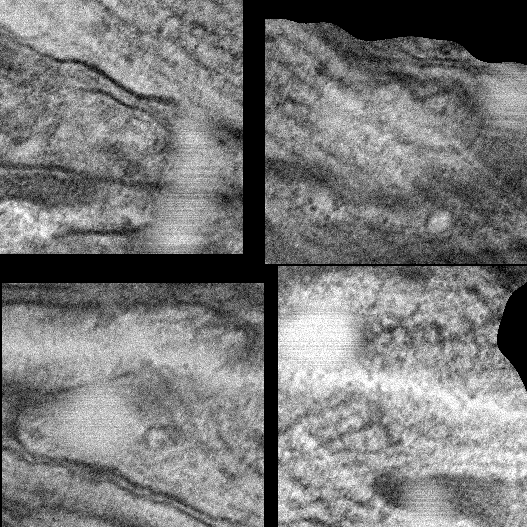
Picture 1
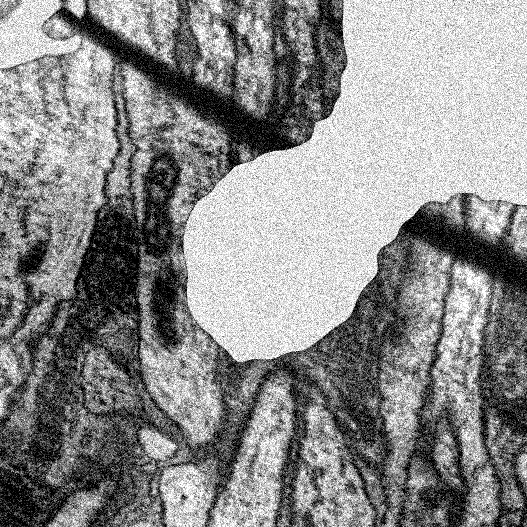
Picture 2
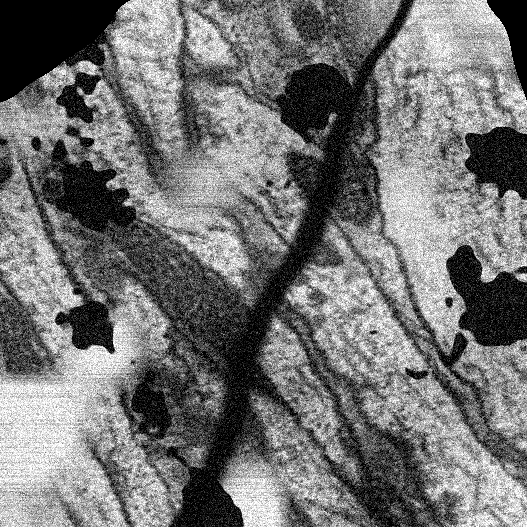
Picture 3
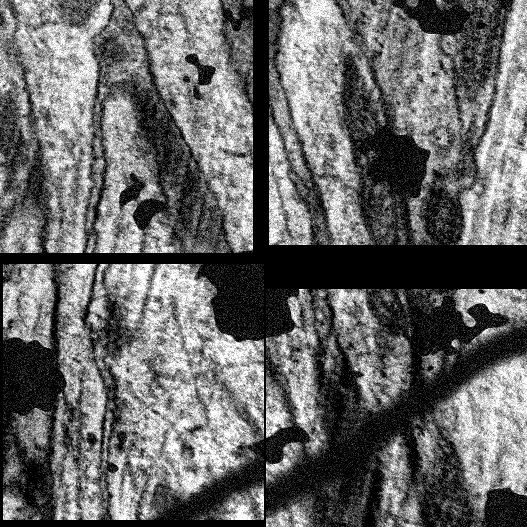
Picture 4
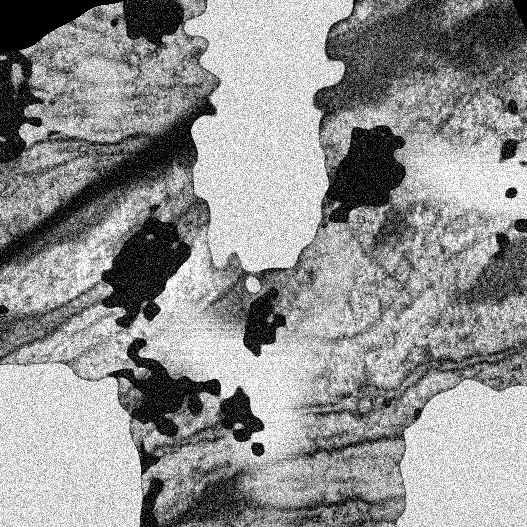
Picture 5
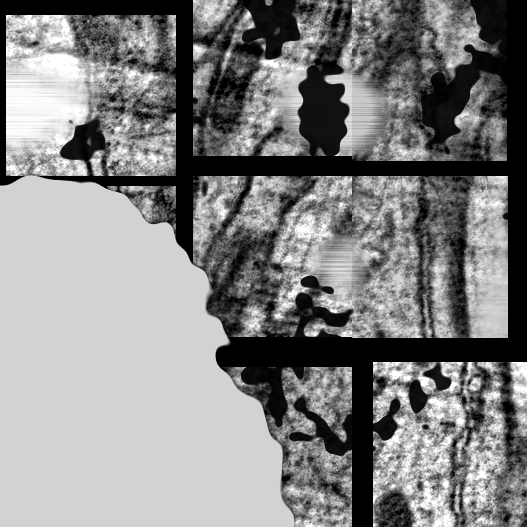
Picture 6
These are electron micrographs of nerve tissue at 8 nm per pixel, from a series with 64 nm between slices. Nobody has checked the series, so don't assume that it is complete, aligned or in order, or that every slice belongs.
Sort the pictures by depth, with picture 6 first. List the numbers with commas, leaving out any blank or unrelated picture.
6, 1, 5, 4, 3, 2

